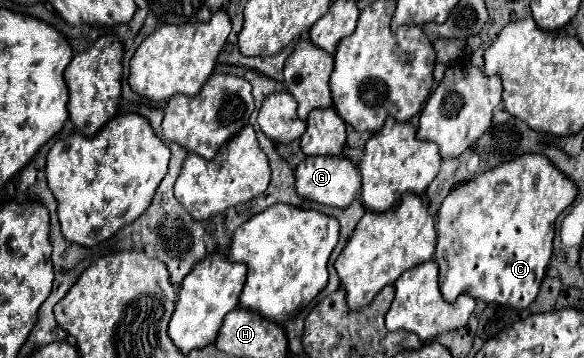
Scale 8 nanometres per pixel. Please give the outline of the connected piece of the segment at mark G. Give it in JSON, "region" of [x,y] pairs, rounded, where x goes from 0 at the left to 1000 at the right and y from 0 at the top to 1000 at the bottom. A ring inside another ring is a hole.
{"region":[[[526,436],[505,469],[505,525],[519,553],[539,559],[546,570],[594,581],[618,525],[618,486],[604,464],[604,453],[591,436]]]}

